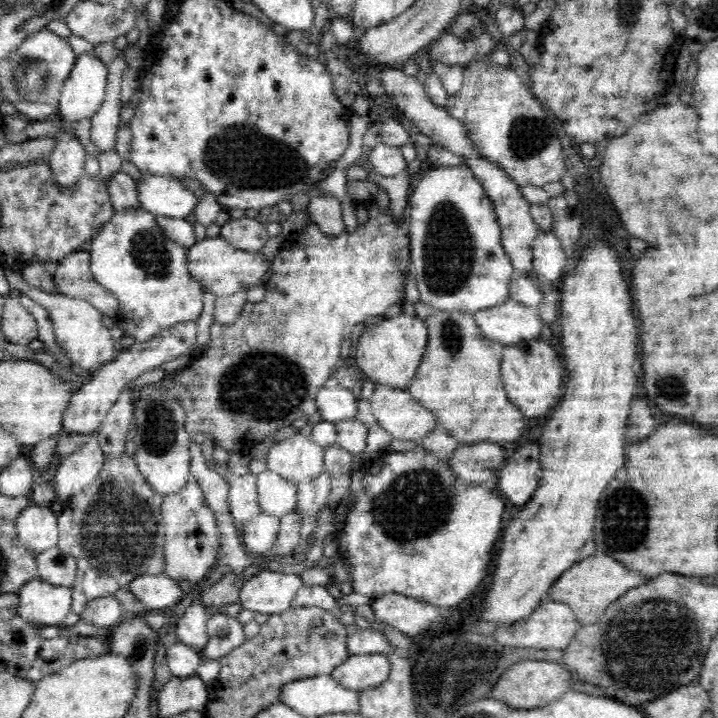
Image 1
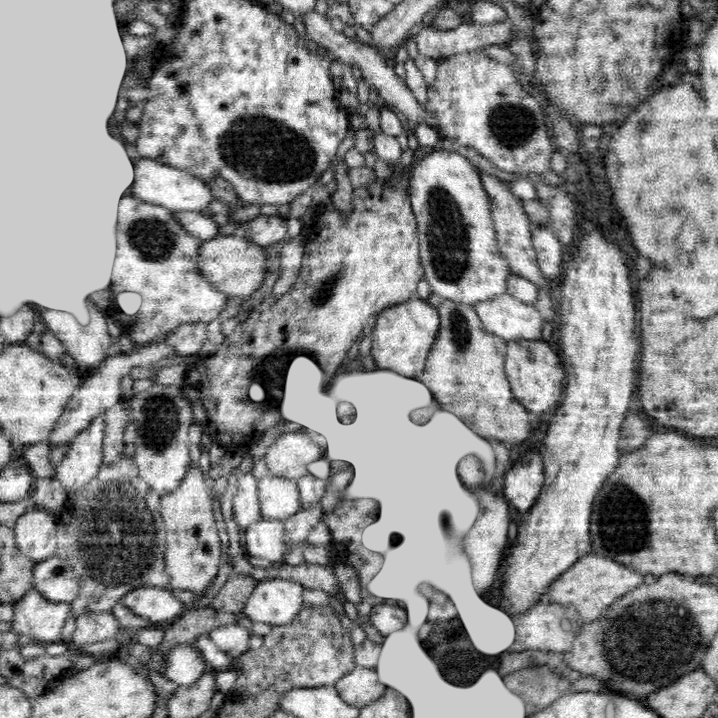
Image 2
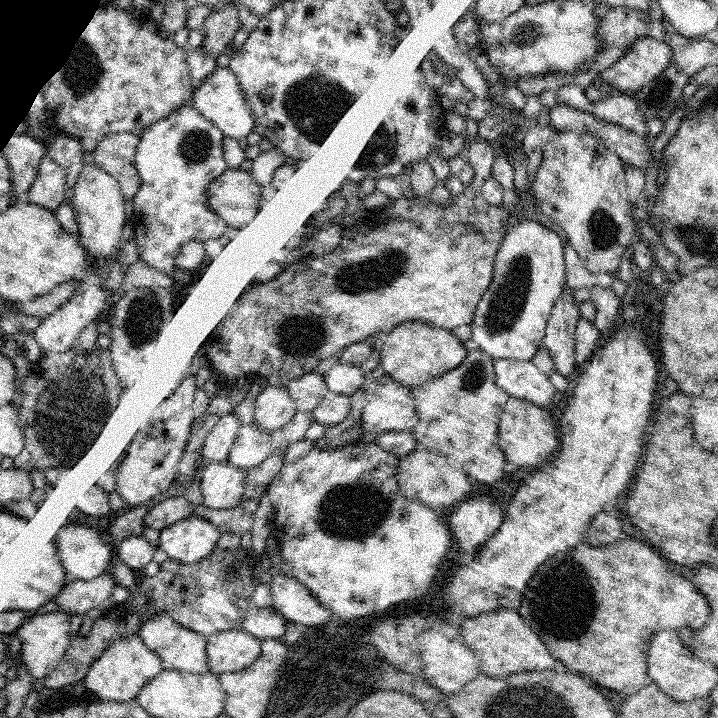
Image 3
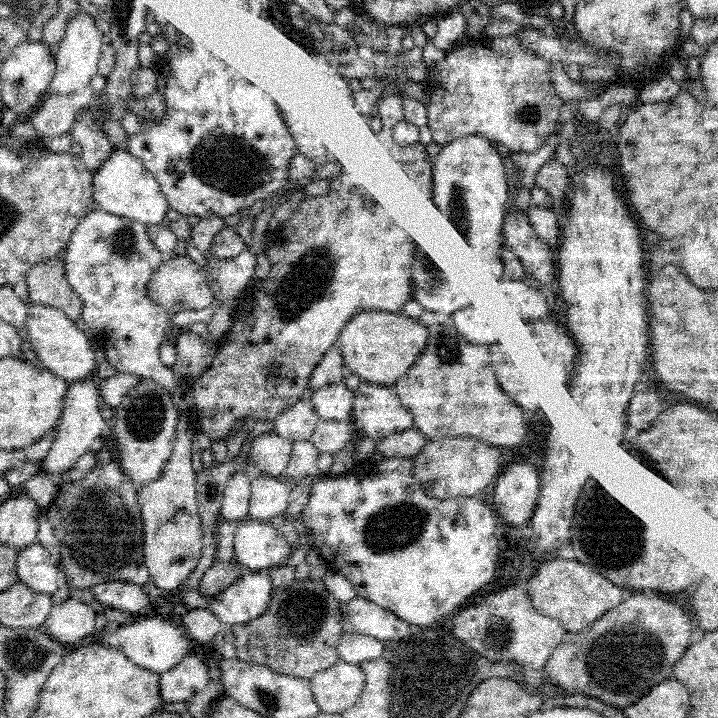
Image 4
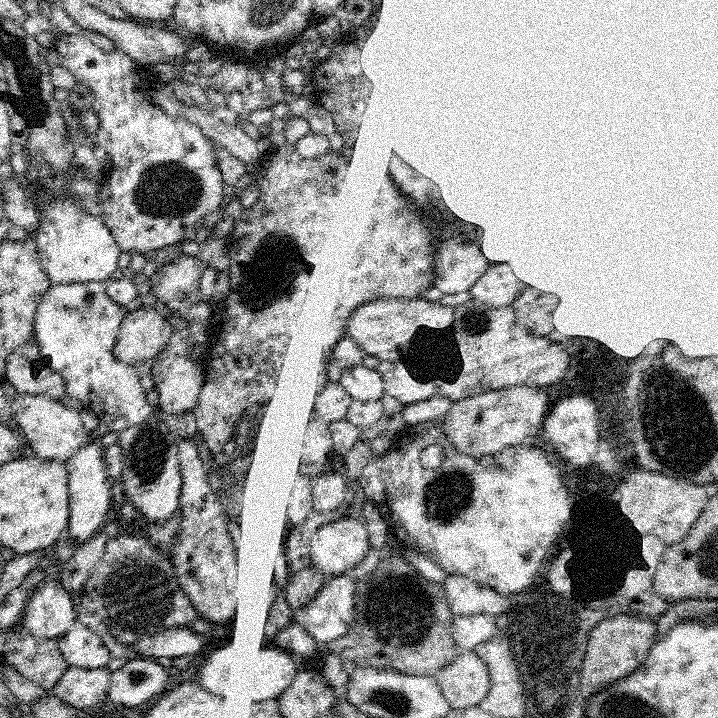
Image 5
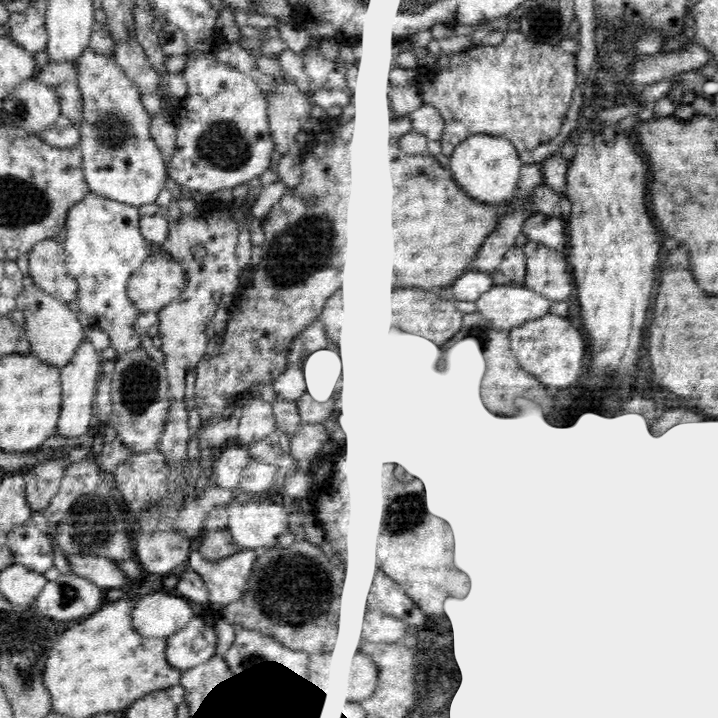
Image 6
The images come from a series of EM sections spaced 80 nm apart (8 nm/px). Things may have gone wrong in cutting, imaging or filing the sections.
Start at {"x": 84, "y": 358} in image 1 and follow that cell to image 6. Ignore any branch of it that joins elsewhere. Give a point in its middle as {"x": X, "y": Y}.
{"x": 54, "y": 334}

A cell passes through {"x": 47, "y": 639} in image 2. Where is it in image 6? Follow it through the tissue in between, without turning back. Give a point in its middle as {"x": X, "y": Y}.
{"x": 19, "y": 584}

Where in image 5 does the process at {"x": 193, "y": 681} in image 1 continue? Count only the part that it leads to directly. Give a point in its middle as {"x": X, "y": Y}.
{"x": 310, "y": 695}

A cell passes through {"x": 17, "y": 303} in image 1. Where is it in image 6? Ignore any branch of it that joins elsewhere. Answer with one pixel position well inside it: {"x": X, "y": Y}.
{"x": 2, "y": 337}

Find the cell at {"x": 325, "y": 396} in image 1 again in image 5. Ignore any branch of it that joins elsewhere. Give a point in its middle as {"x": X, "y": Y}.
{"x": 364, "y": 385}

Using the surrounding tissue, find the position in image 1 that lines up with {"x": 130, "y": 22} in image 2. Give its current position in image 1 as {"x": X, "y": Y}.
{"x": 127, "y": 21}

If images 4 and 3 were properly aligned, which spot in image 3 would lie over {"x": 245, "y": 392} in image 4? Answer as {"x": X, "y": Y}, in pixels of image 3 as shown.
{"x": 271, "y": 337}

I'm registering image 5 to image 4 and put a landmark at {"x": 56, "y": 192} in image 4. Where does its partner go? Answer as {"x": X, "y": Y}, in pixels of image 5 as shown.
{"x": 13, "y": 282}

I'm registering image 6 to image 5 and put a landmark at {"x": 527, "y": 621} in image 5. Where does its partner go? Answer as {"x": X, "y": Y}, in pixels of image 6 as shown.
{"x": 441, "y": 645}

